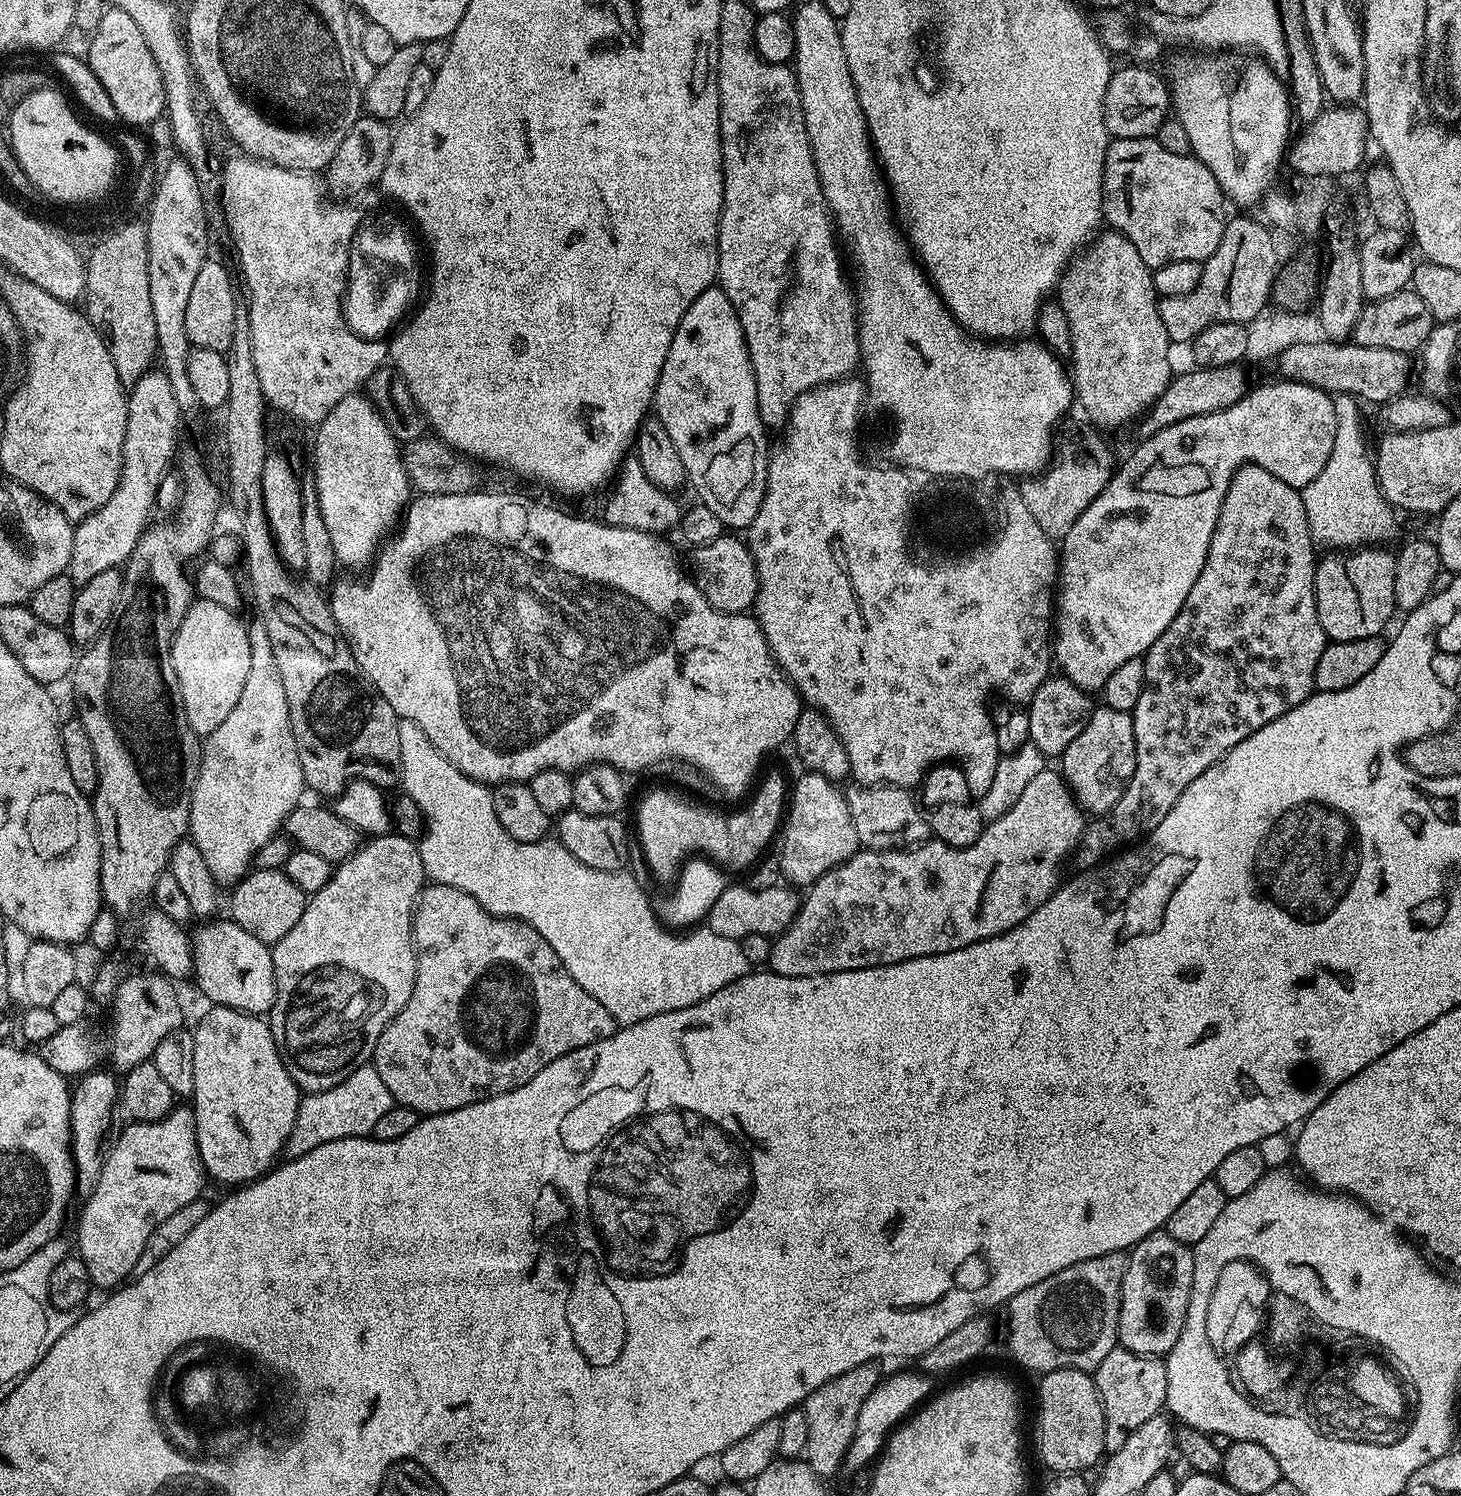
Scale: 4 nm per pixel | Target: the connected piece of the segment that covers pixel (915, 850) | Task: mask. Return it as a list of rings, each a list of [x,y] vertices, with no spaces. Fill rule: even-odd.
[[[1045,770],[1038,774],[1038,778],[1033,778],[1027,784],[1026,790],[1022,790],[1022,798],[1018,798],[1018,802],[1014,802],[1014,806],[1010,810],[1006,810],[1006,814],[1002,814],[1002,818],[985,823],[983,834],[970,846],[955,848],[949,844],[943,844],[942,841],[935,838],[929,838],[923,844],[911,848],[855,852],[846,862],[842,862],[837,868],[832,868],[826,874],[822,874],[822,878],[818,878],[805,891],[808,893],[803,893],[800,909],[796,912],[792,925],[772,940],[772,949],[770,950],[767,967],[778,973],[779,976],[818,976],[825,972],[845,972],[855,968],[873,968],[879,964],[897,964],[903,960],[942,954],[1008,932],[1014,926],[1021,924],[1027,916],[1034,914],[1034,910],[1038,910],[1038,906],[1042,906],[1042,902],[1046,902],[1056,893],[1057,888],[1062,883],[1060,867],[1063,866],[1064,859],[1067,856],[1069,859],[1075,853],[1080,837],[1084,835],[1085,827],[1085,813],[1077,804],[1072,789],[1065,784],[1063,775],[1056,770],[1053,770],[1053,772]]]

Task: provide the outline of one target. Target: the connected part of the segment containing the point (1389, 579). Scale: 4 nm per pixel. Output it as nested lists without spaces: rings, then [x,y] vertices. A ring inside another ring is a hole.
[[[1361,546],[1355,550],[1332,550],[1327,554],[1321,555],[1316,565],[1316,585],[1314,594],[1316,595],[1316,609],[1318,610],[1318,622],[1322,622],[1322,630],[1329,641],[1350,642],[1358,638],[1370,638],[1371,636],[1380,636],[1383,628],[1392,620],[1392,615],[1397,615],[1398,609],[1396,599],[1394,598],[1394,578],[1396,577],[1396,552],[1390,550],[1387,552],[1384,546]]]

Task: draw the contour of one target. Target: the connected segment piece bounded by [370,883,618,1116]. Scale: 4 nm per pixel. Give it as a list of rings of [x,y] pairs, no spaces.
[[[429,883],[424,891],[420,893],[420,899],[416,901],[416,911],[412,914],[412,939],[416,945],[416,977],[414,978],[414,990],[410,994],[410,1002],[402,1006],[400,1013],[394,1017],[382,1030],[382,1034],[376,1043],[376,1049],[372,1051],[370,1061],[373,1068],[378,1070],[378,1075],[382,1077],[382,1082],[386,1082],[386,1090],[390,1090],[393,1101],[397,1105],[405,1108],[413,1108],[414,1111],[436,1116],[440,1112],[458,1110],[462,1106],[470,1106],[479,1100],[485,1100],[498,1094],[506,1094],[534,1078],[538,1070],[550,1066],[558,1058],[578,1050],[582,1046],[590,1046],[602,1038],[610,1038],[618,1030],[616,1019],[562,966],[556,951],[528,924],[523,924],[521,920],[505,920],[503,916],[495,916],[484,909],[481,904],[470,894],[462,890],[454,890],[452,886],[442,886],[441,884]]]

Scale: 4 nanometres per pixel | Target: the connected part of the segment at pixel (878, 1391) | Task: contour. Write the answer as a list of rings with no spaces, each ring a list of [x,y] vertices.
[[[919,1370],[900,1372],[890,1377],[887,1375],[881,1379],[879,1385],[866,1398],[866,1402],[862,1402],[862,1410],[858,1410],[858,1426],[854,1430],[854,1438],[850,1442],[848,1452],[844,1455],[845,1473],[853,1474],[867,1469],[879,1457],[893,1429],[933,1395],[934,1380],[933,1375]]]

